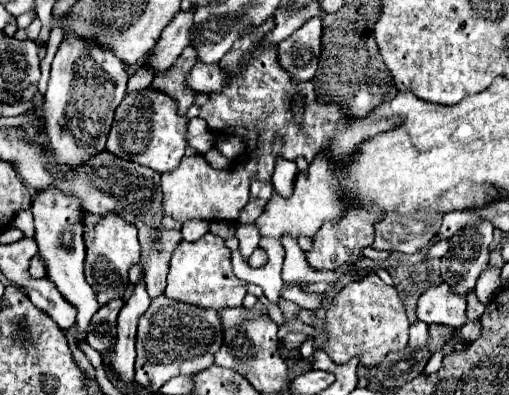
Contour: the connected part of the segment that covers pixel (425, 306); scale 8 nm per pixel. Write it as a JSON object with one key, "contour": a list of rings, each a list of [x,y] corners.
{"contour":[[[438,284],[428,288],[418,298],[416,308],[418,320],[426,324],[450,324],[450,326],[462,326],[466,318],[466,302],[458,298],[448,284]]]}

